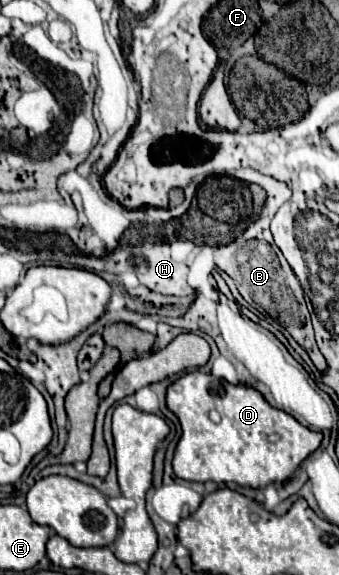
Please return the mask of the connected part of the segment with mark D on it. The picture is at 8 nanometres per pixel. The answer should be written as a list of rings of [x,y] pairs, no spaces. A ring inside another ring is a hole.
[[[200,370],[178,378],[168,388],[166,404],[182,424],[182,438],[172,466],[178,478],[192,482],[212,480],[216,484],[236,482],[240,486],[264,488],[270,482],[288,480],[322,442],[320,432],[312,432],[290,414],[272,408],[258,390],[244,384],[228,384]],[[210,410],[220,412],[222,420],[212,422]],[[270,434],[278,434],[278,440],[270,442]]]

